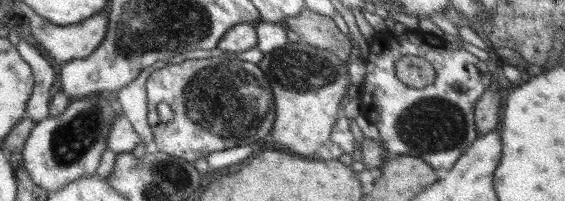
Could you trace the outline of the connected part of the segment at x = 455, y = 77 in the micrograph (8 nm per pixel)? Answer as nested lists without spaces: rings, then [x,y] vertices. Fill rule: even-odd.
[[[413,26],[412,34],[402,33],[397,36],[392,30],[375,32],[369,42],[370,54],[365,59],[366,75],[364,81],[355,89],[359,96],[359,114],[376,126],[386,150],[397,155],[410,155],[421,158],[443,179],[454,166],[458,158],[479,137],[474,123],[475,104],[484,91],[493,87],[490,62],[482,62],[464,49],[458,42],[444,36],[426,33]],[[404,56],[416,56],[428,60],[437,73],[435,81],[428,86],[411,87],[402,84],[395,74],[396,61]]]

